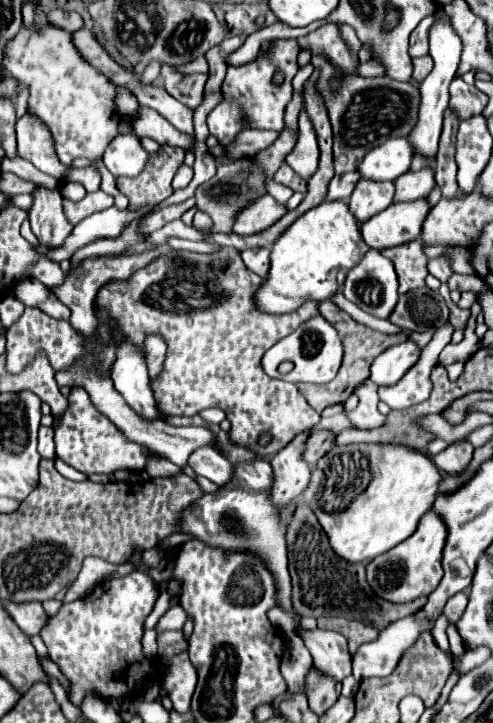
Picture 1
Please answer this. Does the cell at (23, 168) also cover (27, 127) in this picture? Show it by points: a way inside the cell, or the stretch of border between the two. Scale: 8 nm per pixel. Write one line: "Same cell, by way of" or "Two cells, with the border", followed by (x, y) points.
Two cells, with the border (17, 153), (22, 158), (32, 162), (40, 172), (53, 176), (61, 183)

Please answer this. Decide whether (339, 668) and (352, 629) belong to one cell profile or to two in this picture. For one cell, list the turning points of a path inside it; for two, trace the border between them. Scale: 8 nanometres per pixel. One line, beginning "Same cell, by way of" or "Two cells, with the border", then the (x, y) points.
Two cells, with the border (317, 627), (326, 630), (333, 630), (339, 632), (340, 634), (343, 634), (347, 640), (348, 652), (352, 656)

